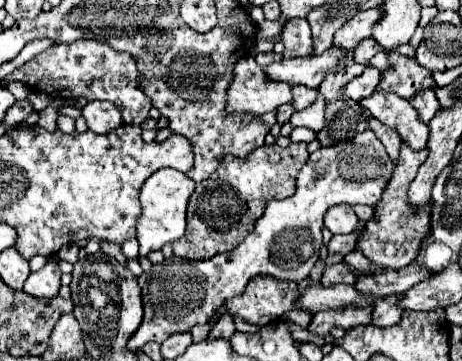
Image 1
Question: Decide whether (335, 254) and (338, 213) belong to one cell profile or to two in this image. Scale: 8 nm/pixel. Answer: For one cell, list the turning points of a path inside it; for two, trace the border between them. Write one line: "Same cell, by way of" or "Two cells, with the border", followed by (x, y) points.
Two cells, with the border (334, 233), (350, 234), (352, 233), (352, 231), (355, 231), (357, 229), (359, 221)

